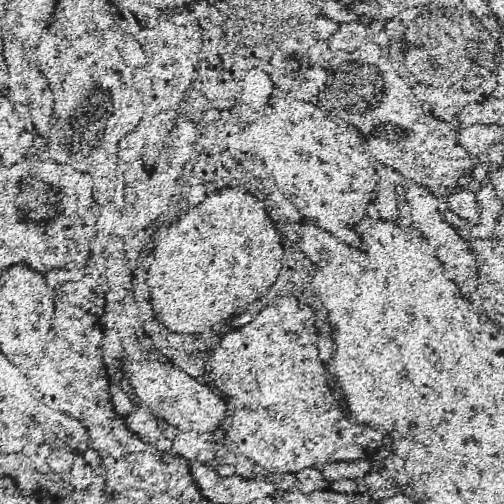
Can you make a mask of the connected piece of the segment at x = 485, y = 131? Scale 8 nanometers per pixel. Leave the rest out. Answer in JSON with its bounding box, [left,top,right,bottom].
[460,124,502,158]

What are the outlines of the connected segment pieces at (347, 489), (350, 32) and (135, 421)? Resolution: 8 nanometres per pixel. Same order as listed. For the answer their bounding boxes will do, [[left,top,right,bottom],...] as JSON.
[[330,480,358,494],[328,22,366,50],[126,410,158,444]]

